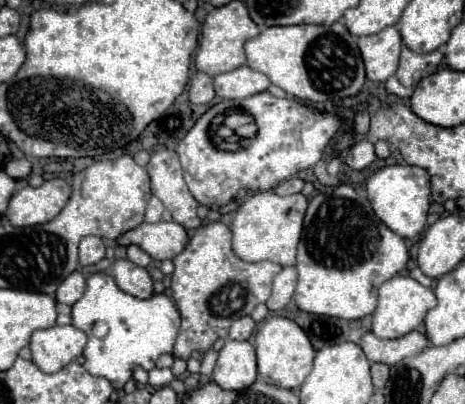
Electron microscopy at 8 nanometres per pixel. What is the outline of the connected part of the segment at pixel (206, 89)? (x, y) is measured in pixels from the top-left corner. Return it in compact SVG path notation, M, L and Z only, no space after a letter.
M194 73L194 77L190 79L190 91L188 97L192 103L202 105L202 103L210 103L214 99L214 87L212 87L212 77L206 73Z

